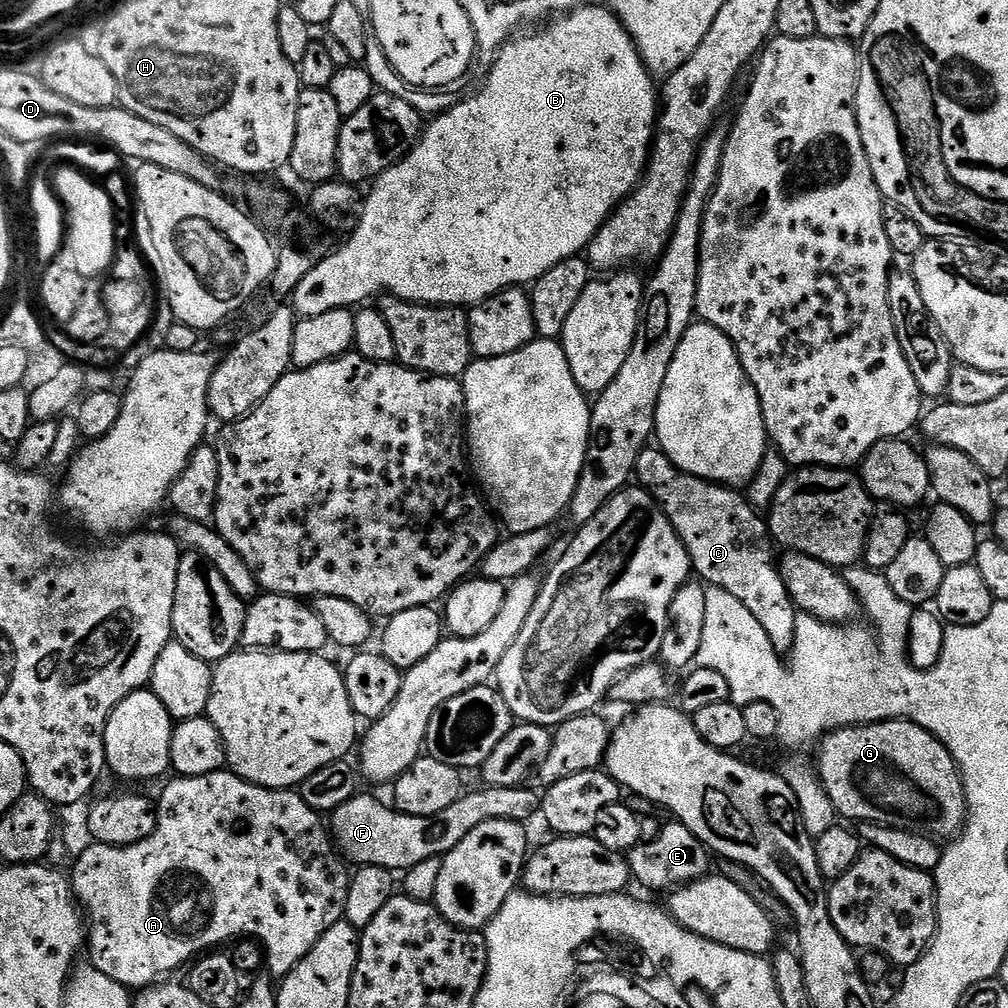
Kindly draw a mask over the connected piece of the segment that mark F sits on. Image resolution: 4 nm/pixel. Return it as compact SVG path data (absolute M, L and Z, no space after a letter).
M529 787L481 789L463 793L453 806L448 806L441 814L434 816L406 815L372 796L357 794L350 802L335 809L330 818L330 830L337 849L349 863L359 867L376 865L391 872L405 872L418 862L431 857L443 857L484 821L512 820L524 824L543 811L541 793Z

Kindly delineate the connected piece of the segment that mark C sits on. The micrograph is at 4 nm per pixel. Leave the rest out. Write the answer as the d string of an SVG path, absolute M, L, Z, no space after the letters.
M656 446L642 449L634 476L639 487L653 496L674 526L692 560L693 573L705 585L734 594L758 618L774 650L791 653L796 641L798 609L780 577L777 557L772 557L774 541L767 519L743 495L740 497L737 489L691 476Z

